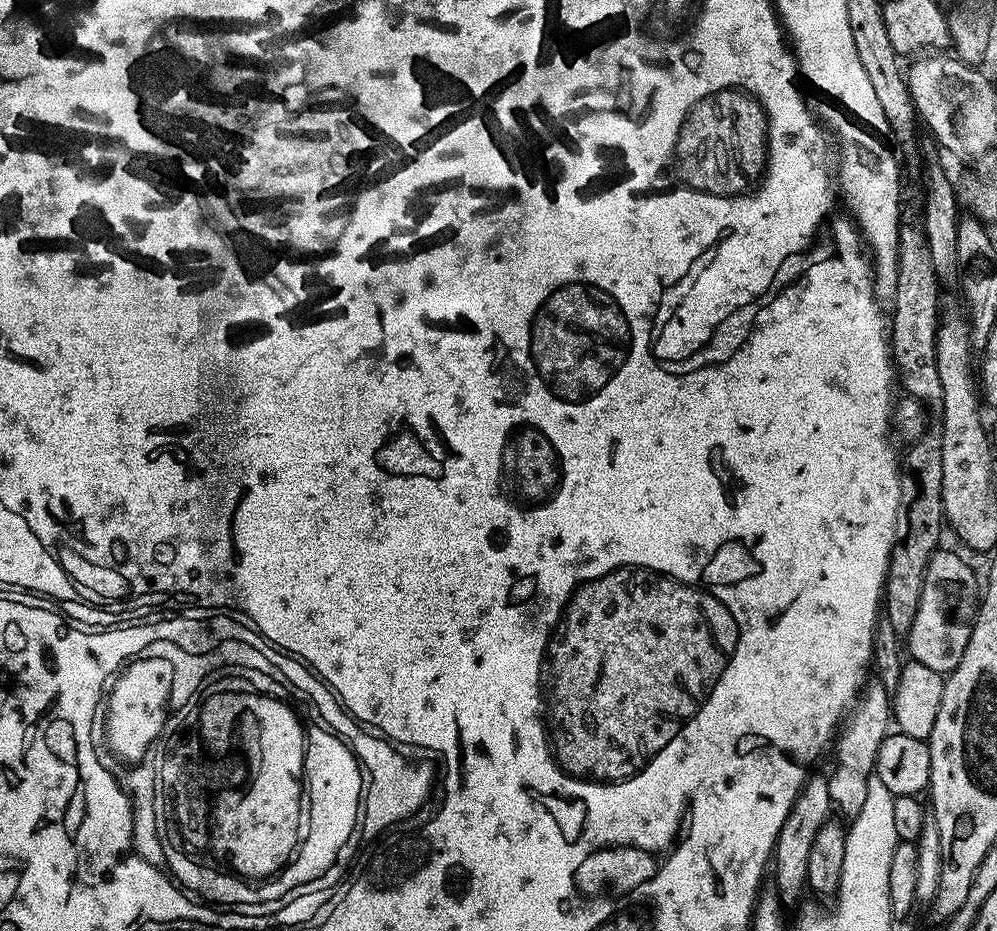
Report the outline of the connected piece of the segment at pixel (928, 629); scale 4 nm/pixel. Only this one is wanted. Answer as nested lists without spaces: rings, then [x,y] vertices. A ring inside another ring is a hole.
[[[946,548],[937,549],[926,566],[922,598],[906,637],[906,643],[914,648],[908,653],[909,657],[931,664],[937,670],[943,669],[945,673],[956,669],[961,664],[969,638],[972,637],[972,624],[981,599],[981,577],[979,580],[968,569],[968,564],[962,557],[955,556]],[[916,648],[924,648],[924,653],[920,653]]]

